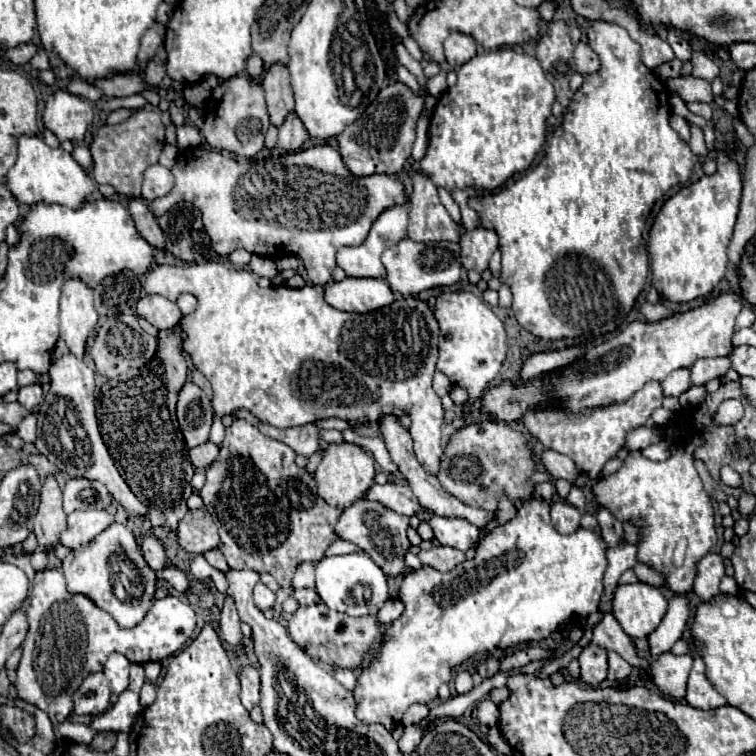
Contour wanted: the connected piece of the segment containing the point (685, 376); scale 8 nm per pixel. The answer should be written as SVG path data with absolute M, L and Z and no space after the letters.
M682 368L682 370L674 370L670 372L664 380L664 396L680 396L682 392L686 392L690 388L690 368Z

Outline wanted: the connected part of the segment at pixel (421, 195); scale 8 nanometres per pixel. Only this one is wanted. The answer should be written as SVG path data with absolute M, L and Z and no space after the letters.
M422 174L412 178L412 212L408 238L414 242L438 242L458 240L458 226L442 206L436 186Z

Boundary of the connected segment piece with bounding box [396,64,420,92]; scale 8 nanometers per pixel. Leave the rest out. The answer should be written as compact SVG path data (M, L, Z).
M398 64L398 68L396 68L396 72L398 72L398 80L400 82L404 82L404 84L408 84L414 92L416 90L420 90L420 86L418 86L418 80L416 80L416 76L412 74L412 72L408 72L402 64Z

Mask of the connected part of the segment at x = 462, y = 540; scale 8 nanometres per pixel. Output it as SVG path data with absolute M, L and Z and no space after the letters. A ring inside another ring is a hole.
M432 514L428 524L434 530L434 538L442 546L452 546L466 552L472 544L478 542L478 528L464 518L442 518Z

